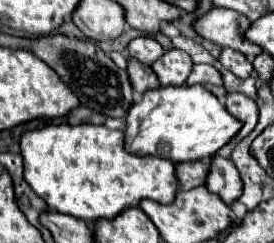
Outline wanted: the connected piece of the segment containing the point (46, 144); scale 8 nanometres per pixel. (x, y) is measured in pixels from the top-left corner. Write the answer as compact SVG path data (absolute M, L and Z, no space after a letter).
M46 125L42 129L24 131L20 137L20 151L24 157L24 179L42 197L50 209L78 217L86 223L96 219L112 219L128 207L138 205L140 199L154 199L158 203L170 203L178 191L178 179L174 163L170 159L152 155L130 155L122 147L122 131L112 131L106 125Z

